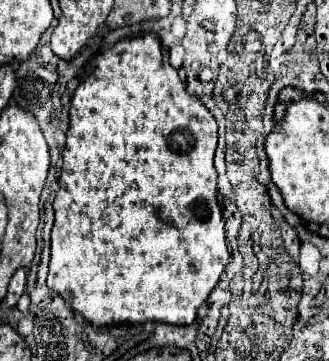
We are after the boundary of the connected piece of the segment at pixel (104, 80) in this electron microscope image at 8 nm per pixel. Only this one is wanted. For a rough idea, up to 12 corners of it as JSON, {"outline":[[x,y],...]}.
{"outline":[[157,34],[69,108],[47,286],[193,324],[229,260],[217,122]]}

